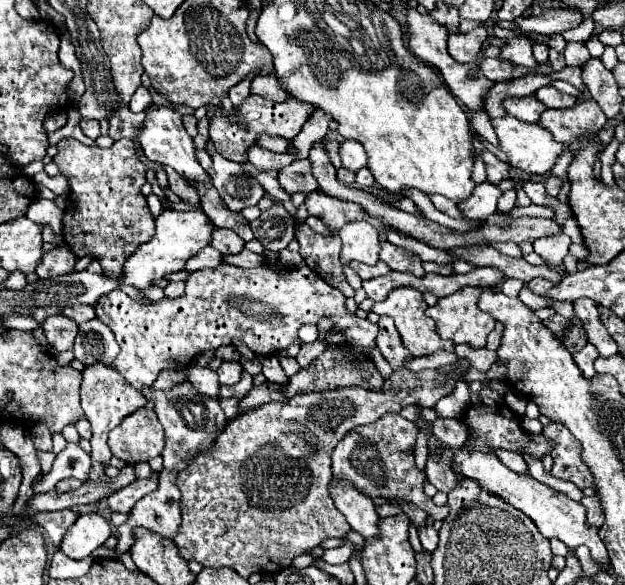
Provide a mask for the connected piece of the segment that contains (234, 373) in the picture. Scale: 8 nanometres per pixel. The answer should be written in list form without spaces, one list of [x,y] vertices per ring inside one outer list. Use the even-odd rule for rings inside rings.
[[[222,363],[220,367],[218,367],[218,381],[220,381],[220,385],[234,385],[234,383],[238,383],[238,379],[240,379],[240,371],[242,371],[242,365],[240,363]]]

